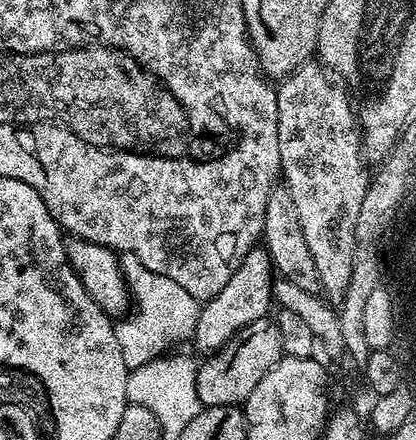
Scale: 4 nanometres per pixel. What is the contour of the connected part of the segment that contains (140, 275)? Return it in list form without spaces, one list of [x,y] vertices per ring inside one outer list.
[[[125,252],[120,254],[118,261],[135,309],[126,322],[118,320],[114,329],[123,361],[132,371],[162,357],[169,350],[176,348],[173,346],[183,341],[188,342],[198,322],[201,303],[173,279],[148,270],[137,255]]]

